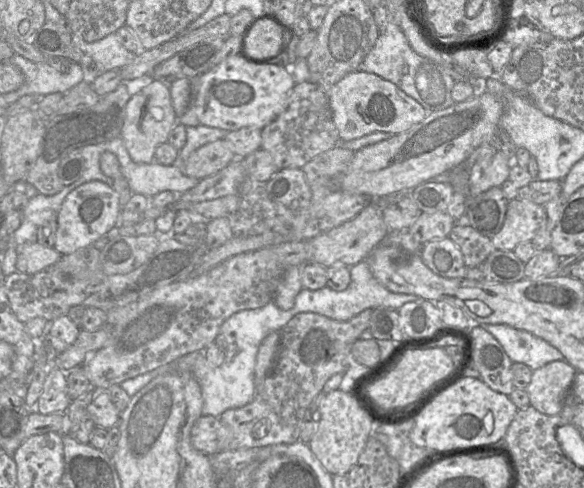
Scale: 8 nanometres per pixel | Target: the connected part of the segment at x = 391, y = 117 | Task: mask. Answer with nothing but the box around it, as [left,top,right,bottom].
[328,70,427,142]

